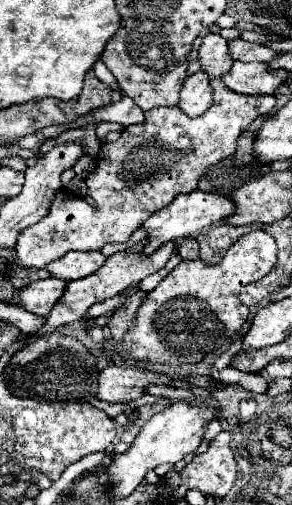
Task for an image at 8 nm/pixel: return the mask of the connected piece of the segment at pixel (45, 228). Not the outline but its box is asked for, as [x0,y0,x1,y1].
[16,33,276,269]

